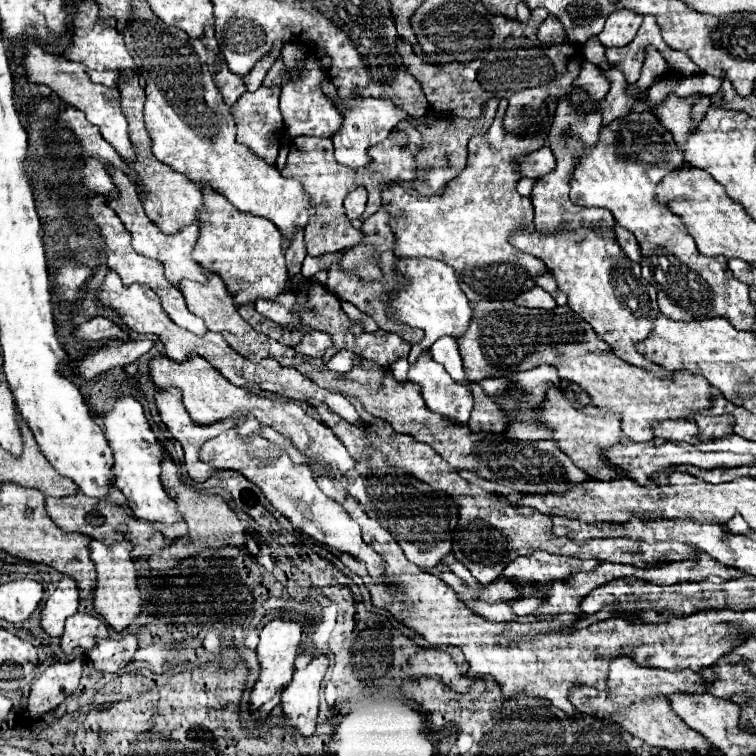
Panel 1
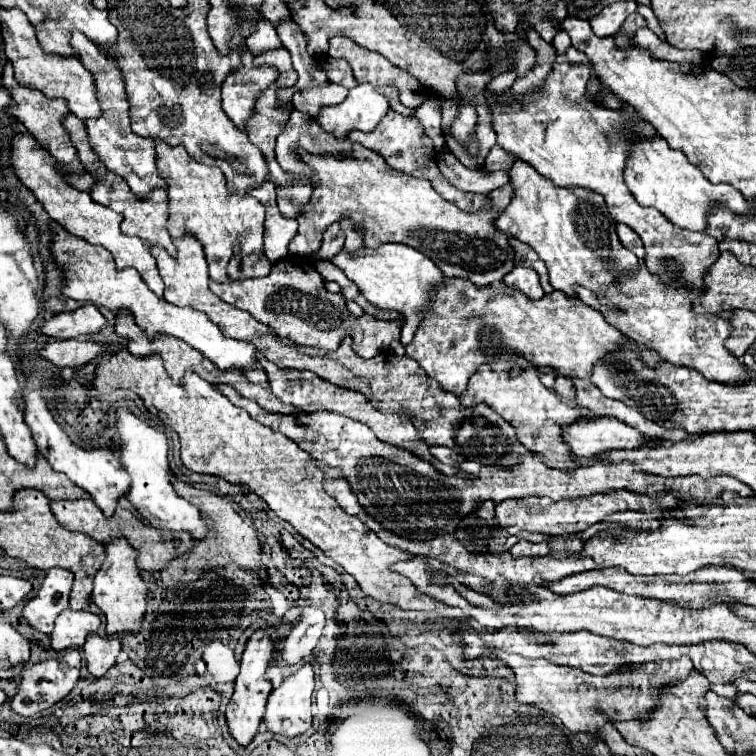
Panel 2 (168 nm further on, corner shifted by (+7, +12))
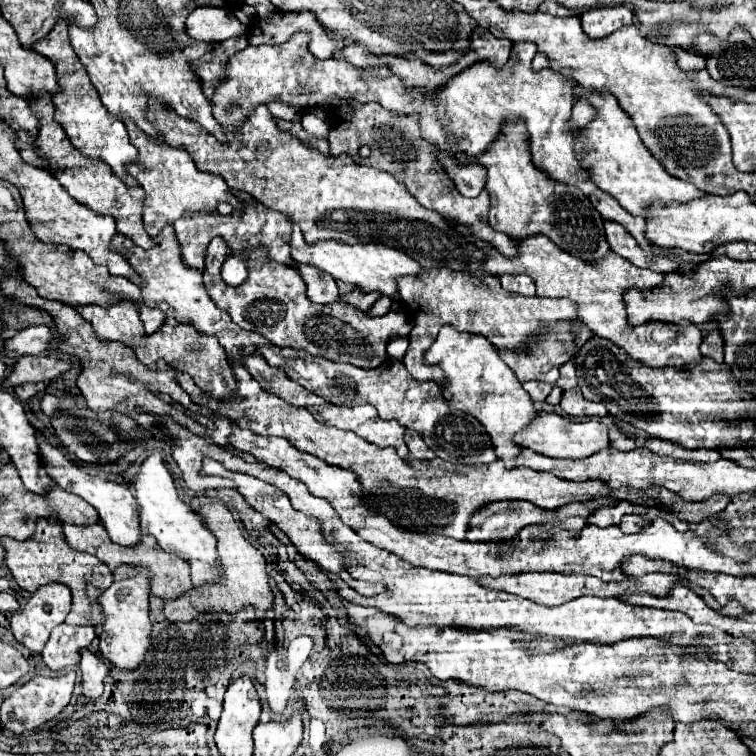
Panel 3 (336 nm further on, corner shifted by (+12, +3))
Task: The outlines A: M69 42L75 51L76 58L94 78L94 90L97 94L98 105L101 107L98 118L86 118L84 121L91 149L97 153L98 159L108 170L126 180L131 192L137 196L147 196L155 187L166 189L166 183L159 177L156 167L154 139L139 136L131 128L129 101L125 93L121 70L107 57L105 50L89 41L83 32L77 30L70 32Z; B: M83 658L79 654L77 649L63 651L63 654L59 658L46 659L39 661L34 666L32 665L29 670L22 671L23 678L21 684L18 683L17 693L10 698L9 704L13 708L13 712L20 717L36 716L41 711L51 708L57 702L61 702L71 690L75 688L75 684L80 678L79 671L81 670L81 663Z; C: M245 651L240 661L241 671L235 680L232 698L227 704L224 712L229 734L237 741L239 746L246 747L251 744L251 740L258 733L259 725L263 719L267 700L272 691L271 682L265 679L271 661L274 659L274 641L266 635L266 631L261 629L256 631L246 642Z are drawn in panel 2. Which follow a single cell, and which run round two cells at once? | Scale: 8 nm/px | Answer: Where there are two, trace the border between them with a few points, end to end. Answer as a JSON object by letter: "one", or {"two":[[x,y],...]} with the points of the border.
{"A":"one","B":"one","C":"one"}

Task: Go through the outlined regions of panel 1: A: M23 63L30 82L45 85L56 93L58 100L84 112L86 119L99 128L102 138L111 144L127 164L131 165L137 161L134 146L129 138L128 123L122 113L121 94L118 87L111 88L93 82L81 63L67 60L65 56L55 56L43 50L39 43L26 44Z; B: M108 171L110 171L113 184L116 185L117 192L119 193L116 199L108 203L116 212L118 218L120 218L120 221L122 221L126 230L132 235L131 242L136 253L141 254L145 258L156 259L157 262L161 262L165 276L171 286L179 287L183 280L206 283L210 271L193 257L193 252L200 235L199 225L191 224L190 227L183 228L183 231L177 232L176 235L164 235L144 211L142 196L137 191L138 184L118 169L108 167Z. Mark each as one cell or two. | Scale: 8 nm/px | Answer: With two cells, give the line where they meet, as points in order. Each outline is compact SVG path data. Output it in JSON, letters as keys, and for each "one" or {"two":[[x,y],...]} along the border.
{"A":"one","B":"one"}

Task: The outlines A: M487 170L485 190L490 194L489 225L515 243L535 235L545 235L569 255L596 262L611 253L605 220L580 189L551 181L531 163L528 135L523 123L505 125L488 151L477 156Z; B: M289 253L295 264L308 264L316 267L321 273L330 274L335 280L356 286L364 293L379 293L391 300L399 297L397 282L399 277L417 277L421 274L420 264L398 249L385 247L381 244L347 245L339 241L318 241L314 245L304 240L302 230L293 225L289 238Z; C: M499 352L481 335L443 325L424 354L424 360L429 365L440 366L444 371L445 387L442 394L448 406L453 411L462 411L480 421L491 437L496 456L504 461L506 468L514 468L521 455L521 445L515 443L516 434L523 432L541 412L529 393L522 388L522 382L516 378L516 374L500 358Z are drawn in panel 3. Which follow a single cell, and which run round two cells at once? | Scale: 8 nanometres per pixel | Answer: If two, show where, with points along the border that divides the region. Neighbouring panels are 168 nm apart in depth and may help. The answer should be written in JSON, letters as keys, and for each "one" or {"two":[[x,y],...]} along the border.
{"A":"one","B":"one","C":"one"}

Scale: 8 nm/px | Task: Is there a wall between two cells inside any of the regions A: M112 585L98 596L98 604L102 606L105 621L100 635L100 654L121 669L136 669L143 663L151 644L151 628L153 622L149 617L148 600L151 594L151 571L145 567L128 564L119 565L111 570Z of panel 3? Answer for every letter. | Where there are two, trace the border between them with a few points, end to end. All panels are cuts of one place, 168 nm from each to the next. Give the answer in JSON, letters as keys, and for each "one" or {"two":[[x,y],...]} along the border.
{"A":"one"}

